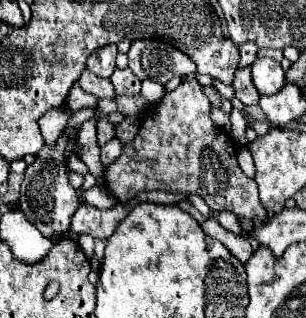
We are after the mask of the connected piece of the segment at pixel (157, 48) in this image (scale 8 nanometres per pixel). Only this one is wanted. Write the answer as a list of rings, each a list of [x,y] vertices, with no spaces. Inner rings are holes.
[[[136,39],[128,51],[130,63],[128,67],[134,71],[138,79],[152,79],[160,85],[168,83],[172,77],[186,77],[196,73],[194,61],[172,47],[170,43],[156,39]]]

